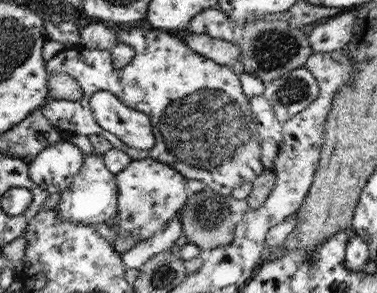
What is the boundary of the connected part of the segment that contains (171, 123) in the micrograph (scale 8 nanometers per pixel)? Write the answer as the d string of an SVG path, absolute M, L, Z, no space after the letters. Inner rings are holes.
M130 29L127 31L120 31L118 33L118 42L122 42L127 46L130 46L135 50L135 57L133 61L127 64L127 66L121 69L115 69L113 67L113 60L110 56L109 49L101 50L87 50L80 47L66 47L60 51L57 56L52 60L49 60L49 75L51 73L63 73L73 77L82 88L82 97L78 101L72 101L69 99L57 99L57 98L48 98L48 102L44 103L44 109L42 110L44 118L46 118L53 126L55 131L60 132L62 135L68 135L69 133L74 134L84 134L85 136L99 135L103 138L106 138L109 142L113 144L117 150L127 150L129 156L133 157L133 160L141 160L143 158L154 158L155 160L161 161L163 164L168 164L171 168L175 168L179 171L185 178L191 180L200 180L204 182L209 189L213 189L218 193L223 194L225 197L232 194L234 188L242 182L242 180L248 180L253 183L260 175L263 175L263 166L261 166L261 161L259 158L262 158L261 152L259 152L259 134L255 130L255 122L253 122L253 116L251 116L251 106L250 102L245 100L243 92L241 92L242 84L239 84L240 76L237 76L231 67L221 66L213 60L209 60L201 54L197 54L194 50L191 50L178 36L170 35L155 29ZM97 91L107 91L112 92L123 104L126 104L129 108L133 110L138 110L139 112L144 112L147 116L151 117L152 129L156 135L156 144L153 148L149 150L137 150L135 148L129 148L122 142L119 138L116 138L114 134L111 134L104 128L100 127L100 124L97 124L95 113L93 113L93 108L91 107L91 98L92 95L95 95Z

